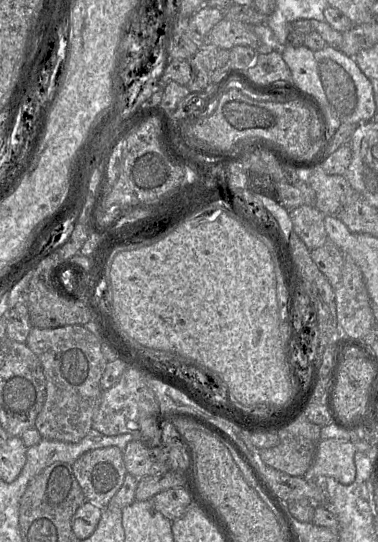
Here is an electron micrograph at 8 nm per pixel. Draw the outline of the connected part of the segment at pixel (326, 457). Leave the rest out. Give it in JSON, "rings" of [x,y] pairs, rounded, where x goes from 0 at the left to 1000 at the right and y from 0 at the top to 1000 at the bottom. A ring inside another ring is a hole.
{"rings":[[[923,810],[847,812],[815,873],[791,880],[870,878],[902,893],[923,895],[942,878],[939,836],[942,825]]]}

